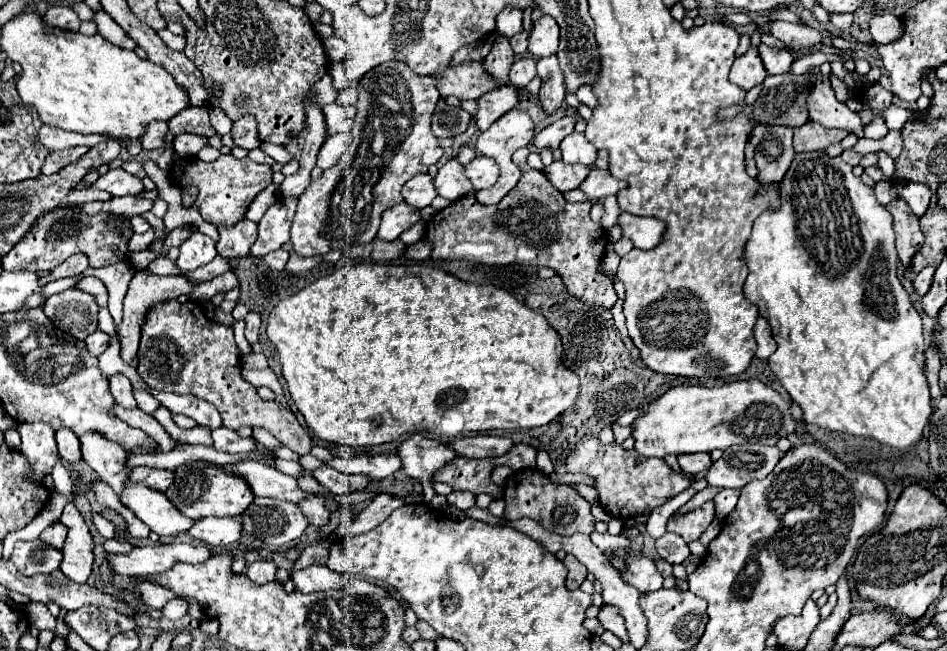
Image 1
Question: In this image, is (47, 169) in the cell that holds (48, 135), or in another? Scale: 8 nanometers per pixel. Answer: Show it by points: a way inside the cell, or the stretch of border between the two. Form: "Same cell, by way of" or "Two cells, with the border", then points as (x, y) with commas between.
Two cells, with the border (50, 150), (70, 149), (76, 146), (87, 146), (89, 148)

